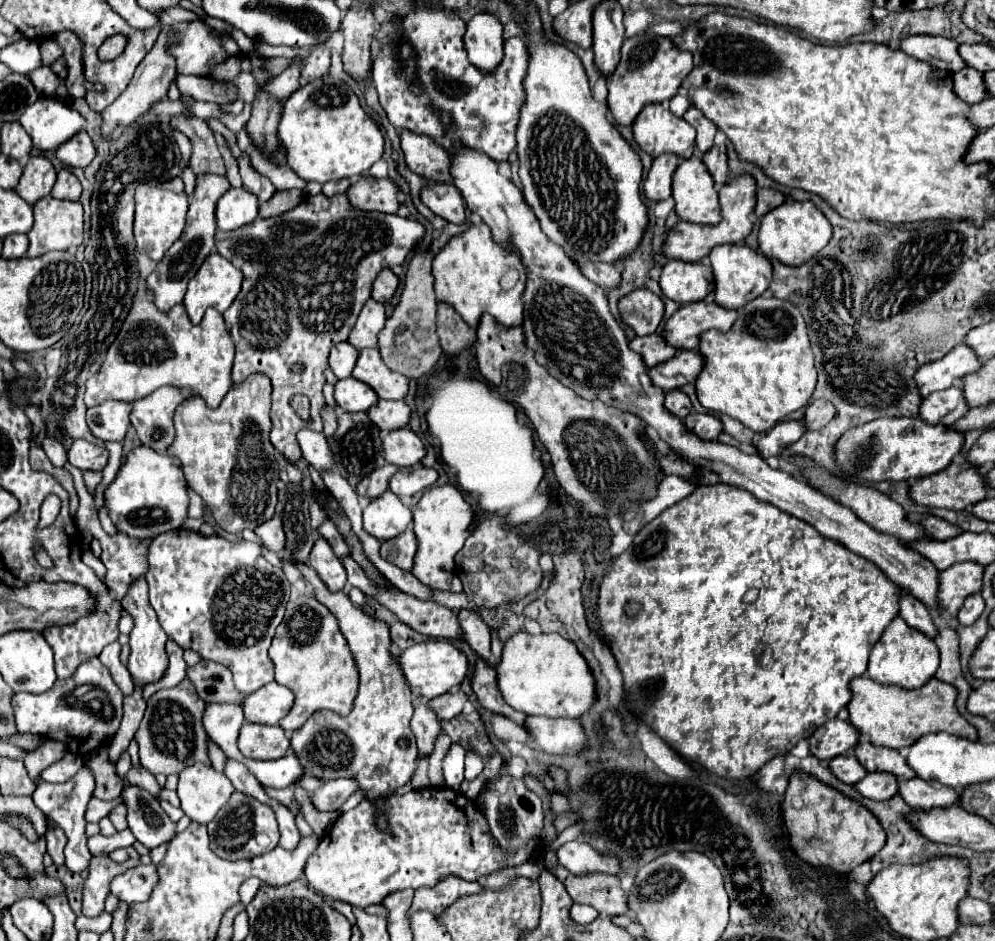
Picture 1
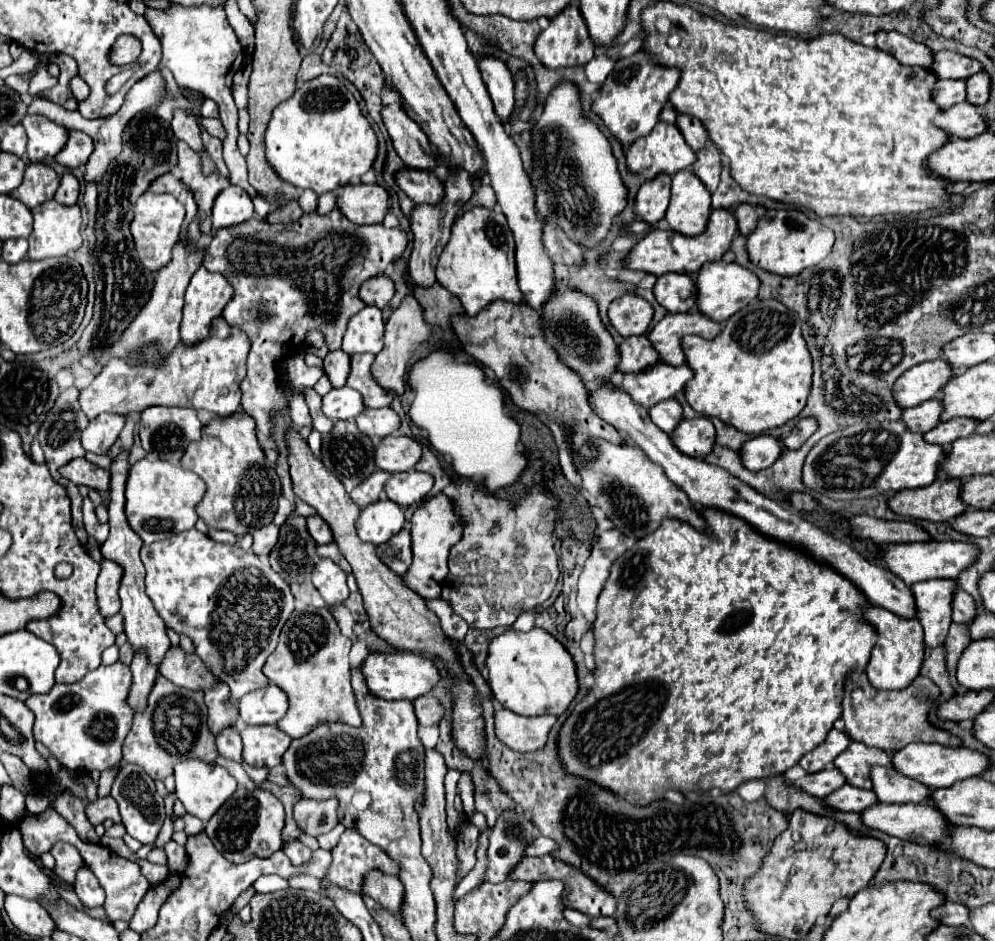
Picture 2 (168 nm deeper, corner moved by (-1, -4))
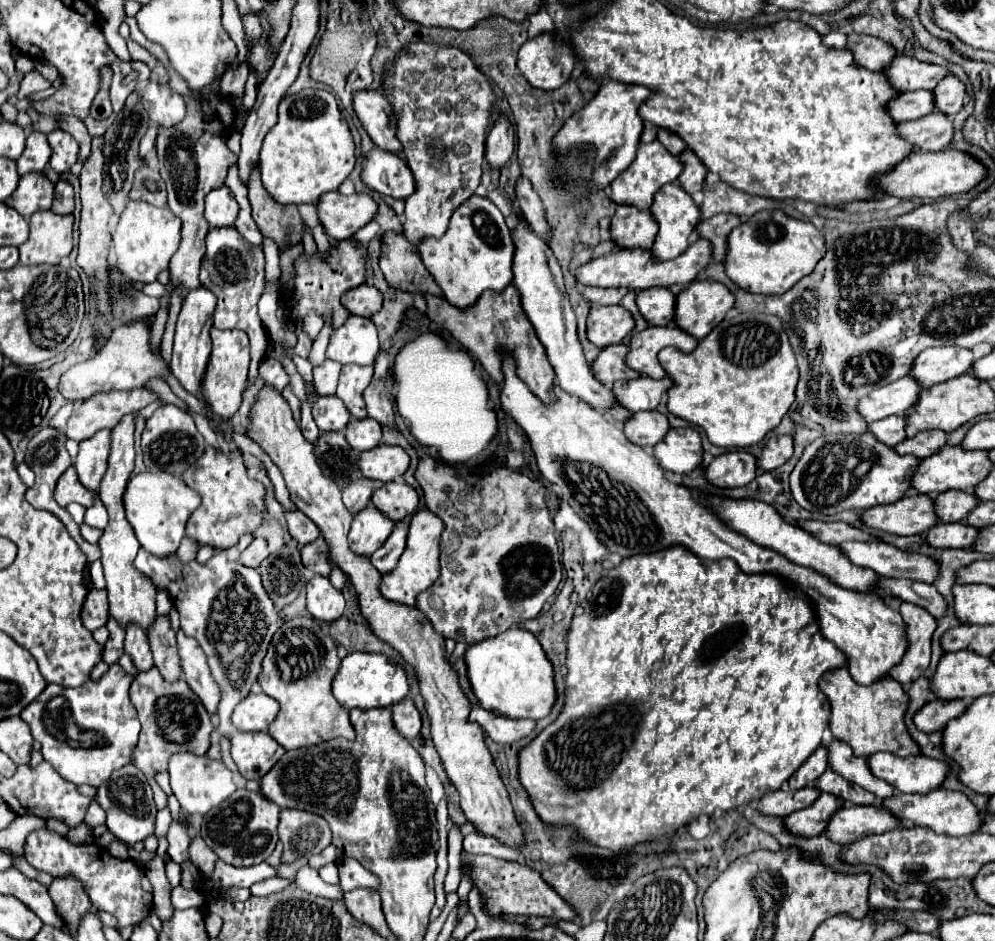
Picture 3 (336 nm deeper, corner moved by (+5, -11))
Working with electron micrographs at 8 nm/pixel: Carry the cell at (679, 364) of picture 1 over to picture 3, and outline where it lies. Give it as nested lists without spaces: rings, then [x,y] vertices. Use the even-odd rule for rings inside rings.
[[[638,377],[632,381],[616,381],[612,393],[618,405],[628,409],[630,413],[636,413],[636,411],[656,409],[668,387],[672,387],[672,381],[668,377],[662,377],[658,381],[648,377]]]

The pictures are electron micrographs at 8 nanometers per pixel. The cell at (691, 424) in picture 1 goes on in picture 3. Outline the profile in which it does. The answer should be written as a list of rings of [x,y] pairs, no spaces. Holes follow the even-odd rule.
[[[692,427],[670,429],[668,435],[654,447],[654,457],[662,469],[686,475],[702,465],[702,443]]]

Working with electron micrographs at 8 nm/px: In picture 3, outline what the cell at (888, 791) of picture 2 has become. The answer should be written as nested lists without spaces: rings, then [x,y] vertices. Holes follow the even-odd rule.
[[[830,739],[826,743],[826,749],[828,749],[828,765],[830,765],[832,771],[842,775],[850,783],[856,783],[856,785],[872,791],[878,801],[886,799],[888,795],[894,795],[894,789],[888,783],[876,779],[868,771],[866,759],[864,757],[856,757],[846,741]]]

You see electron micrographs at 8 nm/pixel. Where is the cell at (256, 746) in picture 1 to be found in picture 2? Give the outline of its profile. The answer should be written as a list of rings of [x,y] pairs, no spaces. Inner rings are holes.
[[[244,726],[240,736],[244,742],[244,760],[256,768],[274,768],[282,764],[282,756],[292,742],[278,726]]]

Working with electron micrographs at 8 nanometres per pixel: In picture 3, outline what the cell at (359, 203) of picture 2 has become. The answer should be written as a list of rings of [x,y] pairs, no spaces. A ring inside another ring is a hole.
[[[324,193],[316,205],[318,219],[326,235],[334,241],[350,239],[360,227],[372,221],[378,211],[376,201],[370,195],[340,195]]]

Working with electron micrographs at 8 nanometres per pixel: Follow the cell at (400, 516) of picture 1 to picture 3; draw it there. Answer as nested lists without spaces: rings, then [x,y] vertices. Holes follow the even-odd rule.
[[[370,505],[364,511],[360,511],[352,521],[352,529],[348,533],[350,549],[358,555],[370,557],[380,545],[384,545],[392,529],[394,523]]]

